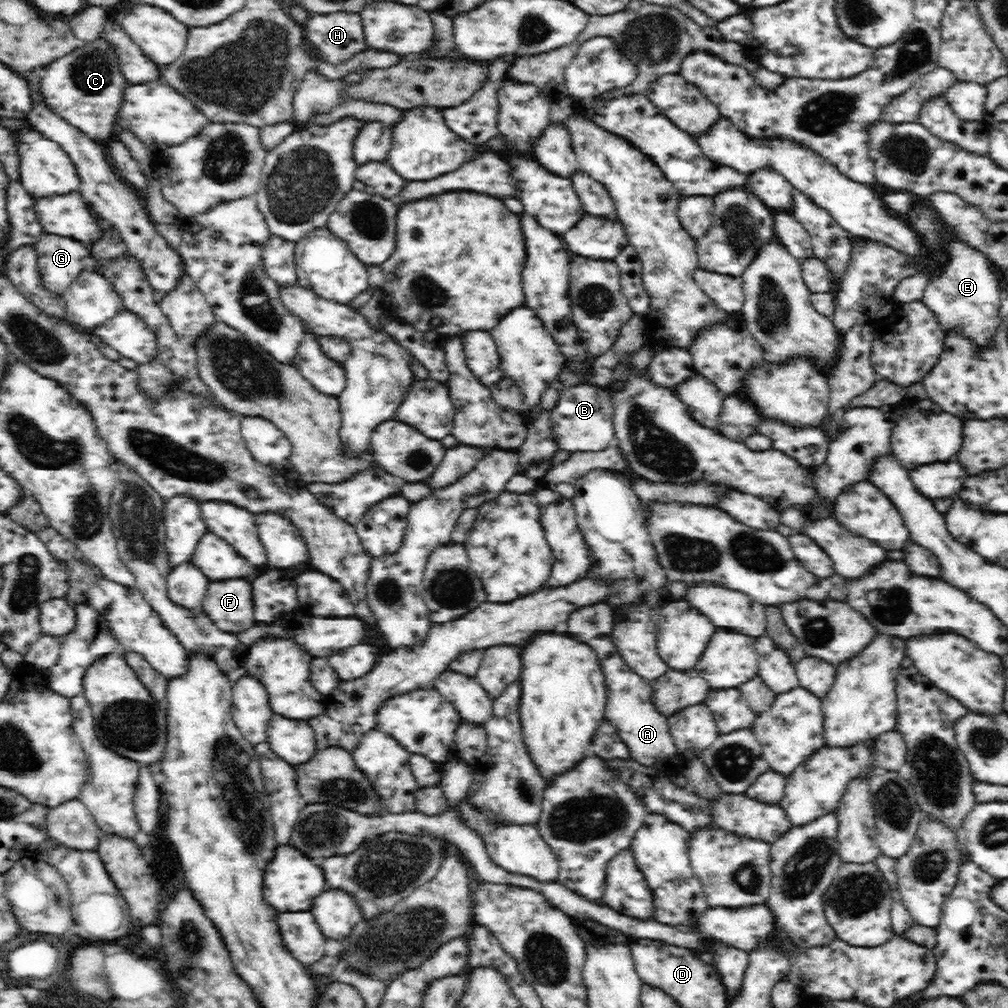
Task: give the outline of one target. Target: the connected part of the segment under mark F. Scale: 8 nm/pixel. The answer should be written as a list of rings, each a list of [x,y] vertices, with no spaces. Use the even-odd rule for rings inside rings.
[[[248,580],[210,582],[202,608],[222,632],[242,632],[256,624]]]

